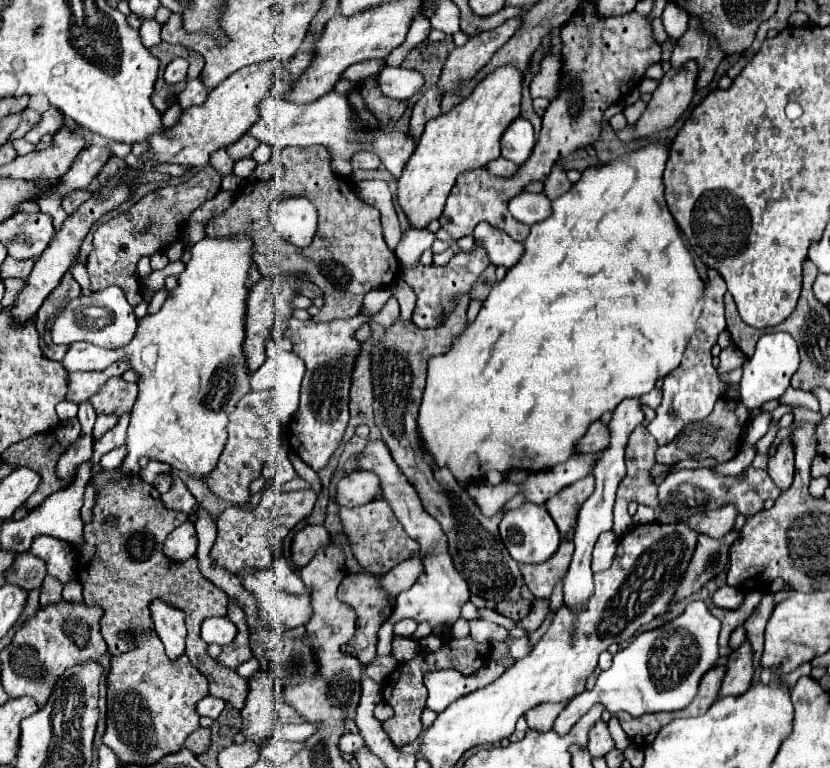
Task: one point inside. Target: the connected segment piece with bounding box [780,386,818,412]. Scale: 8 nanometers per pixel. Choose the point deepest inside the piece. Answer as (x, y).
(794, 397)

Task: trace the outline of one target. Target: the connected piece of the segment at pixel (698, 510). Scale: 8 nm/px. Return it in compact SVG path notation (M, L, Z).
M698 468L698 470L678 470L670 472L664 482L658 486L658 500L662 504L662 510L658 512L658 520L662 524L676 522L676 516L694 516L710 510L718 510L724 504L736 504L740 514L754 516L764 508L764 502L768 498L776 500L780 496L780 490L774 486L766 470L754 470L748 468L744 472L744 478L734 476L716 476L710 468Z

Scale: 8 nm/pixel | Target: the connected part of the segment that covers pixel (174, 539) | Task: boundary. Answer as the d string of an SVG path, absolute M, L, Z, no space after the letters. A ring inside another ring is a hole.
M182 524L166 540L166 554L172 560L186 560L198 550L198 536L194 524Z

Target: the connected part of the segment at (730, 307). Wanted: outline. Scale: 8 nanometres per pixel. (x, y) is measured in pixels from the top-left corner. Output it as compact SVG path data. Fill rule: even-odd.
M730 294L724 296L724 302L726 302L726 322L728 322L728 332L732 336L732 342L744 352L744 356L750 358L752 356L752 350L754 350L754 346L758 342L758 338L764 332L768 332L768 330L756 330L752 326L744 324Z

